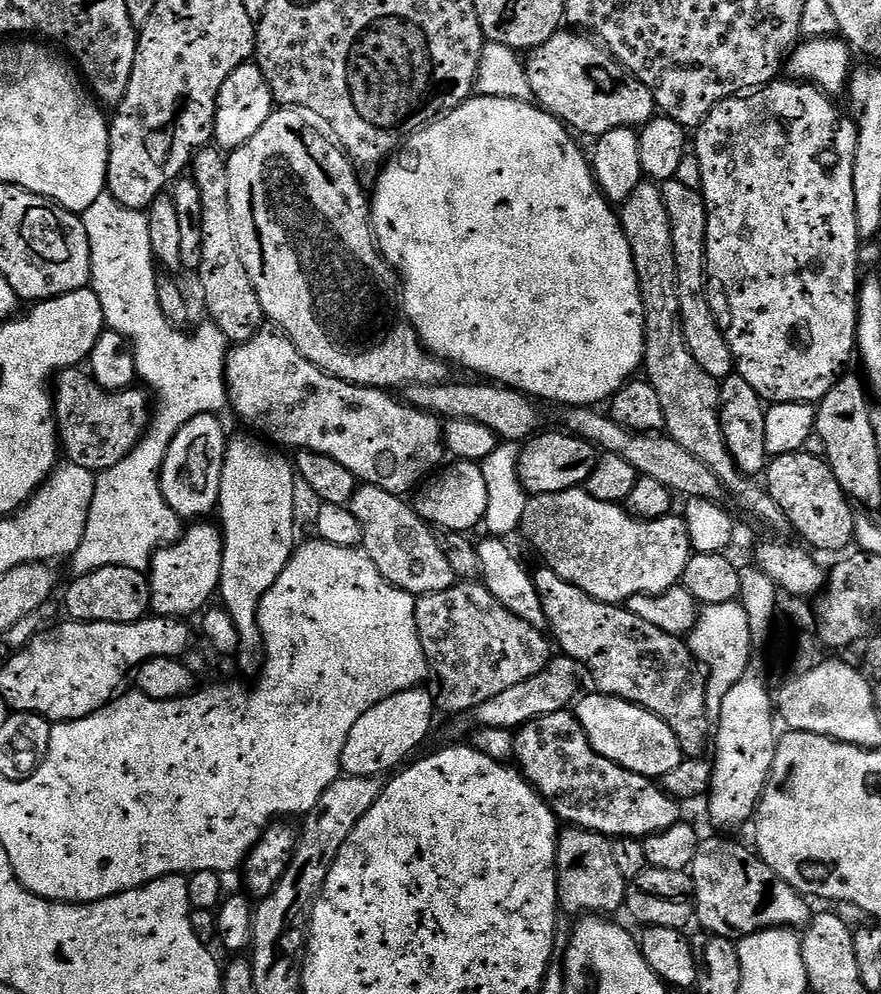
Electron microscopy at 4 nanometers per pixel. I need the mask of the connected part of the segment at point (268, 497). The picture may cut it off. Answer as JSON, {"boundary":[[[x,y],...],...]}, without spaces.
{"boundary":[[[233,435],[229,439],[222,466],[218,524],[224,537],[224,561],[218,600],[233,619],[240,639],[234,660],[244,664],[245,674],[252,678],[259,673],[264,663],[264,640],[260,636],[260,603],[266,590],[270,590],[270,586],[278,582],[278,574],[286,570],[298,547],[298,477],[293,461],[289,457],[287,460],[283,451],[255,435],[247,435]]]}

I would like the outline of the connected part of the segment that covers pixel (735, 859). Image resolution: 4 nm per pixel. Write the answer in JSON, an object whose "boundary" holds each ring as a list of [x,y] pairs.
{"boundary":[[[701,839],[690,869],[695,923],[700,923],[703,931],[724,936],[727,940],[743,938],[767,928],[803,929],[814,915],[813,909],[808,909],[809,901],[795,892],[774,870],[770,870],[770,866],[766,866],[766,862],[754,854],[751,847],[748,848],[732,840]]]}

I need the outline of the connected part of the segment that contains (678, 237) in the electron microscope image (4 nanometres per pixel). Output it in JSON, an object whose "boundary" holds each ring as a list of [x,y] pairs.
{"boundary":[[[676,179],[665,180],[660,184],[662,202],[666,202],[666,214],[670,214],[670,234],[674,238],[674,262],[678,266],[678,306],[680,321],[686,338],[686,346],[717,382],[733,375],[732,351],[724,337],[724,331],[716,320],[712,302],[708,299],[708,255],[706,254],[706,222],[708,211],[701,189],[691,189]]]}

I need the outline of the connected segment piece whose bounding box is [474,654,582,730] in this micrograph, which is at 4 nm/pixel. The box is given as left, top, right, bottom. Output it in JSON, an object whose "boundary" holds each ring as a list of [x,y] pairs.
{"boundary":[[[563,654],[553,655],[551,662],[541,672],[534,674],[534,678],[526,678],[526,682],[518,682],[518,686],[510,686],[510,690],[482,702],[482,706],[478,706],[474,713],[474,719],[477,720],[475,723],[482,728],[515,730],[532,719],[571,709],[574,701],[581,695],[580,676],[582,680],[580,665]]]}

